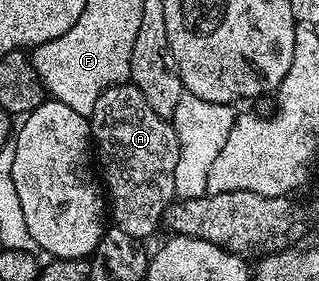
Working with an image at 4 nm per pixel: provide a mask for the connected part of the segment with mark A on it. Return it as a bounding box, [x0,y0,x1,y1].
[87,81,179,241]

